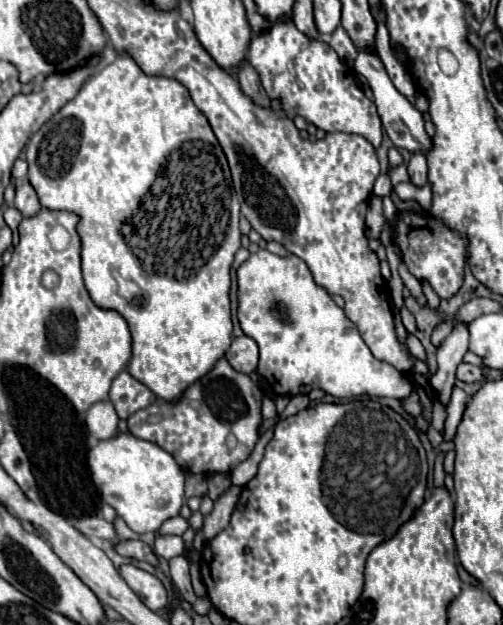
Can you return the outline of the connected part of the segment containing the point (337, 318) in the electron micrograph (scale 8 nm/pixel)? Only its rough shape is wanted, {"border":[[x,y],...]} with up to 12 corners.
{"border":[[296,255],[236,271],[238,321],[276,395],[404,399]]}

